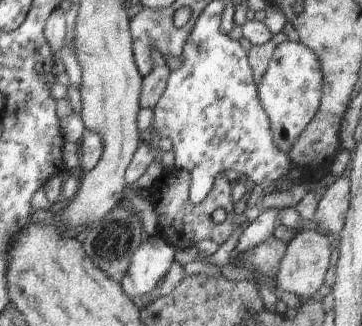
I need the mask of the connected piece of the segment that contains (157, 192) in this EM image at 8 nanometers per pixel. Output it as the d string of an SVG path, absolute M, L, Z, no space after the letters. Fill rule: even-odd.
M175 167L171 171L161 174L151 185L149 191L157 213L158 233L171 243L175 250L196 246L203 239L211 239L220 246L229 239L236 227L235 219L233 219L235 217L233 201L231 201L231 189L233 189L234 183L227 179L224 172L218 173L209 195L198 204L194 204L190 200L190 185L191 174ZM220 208L226 211L227 217L223 222L216 223L211 214Z

